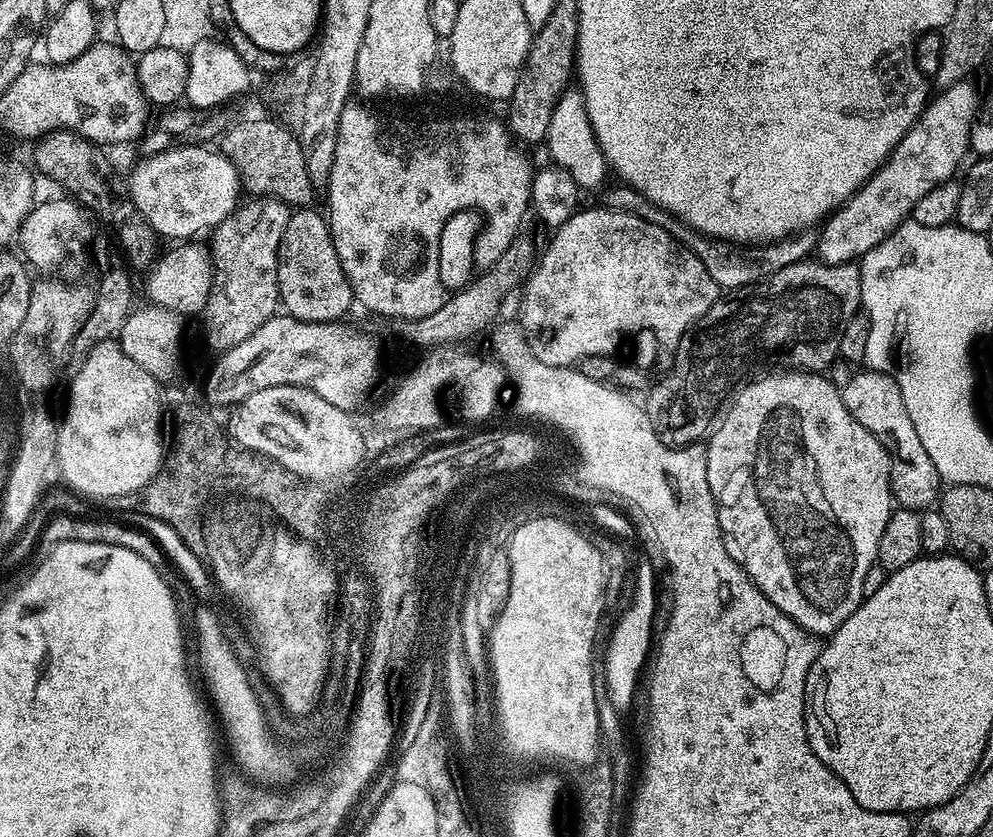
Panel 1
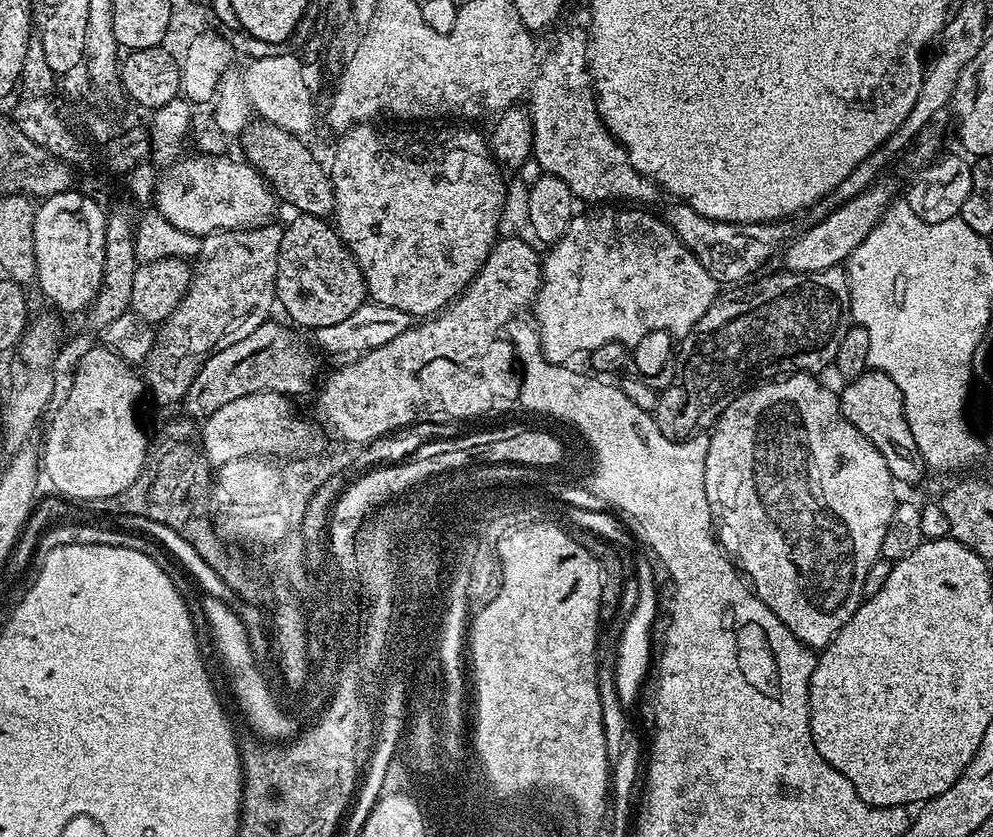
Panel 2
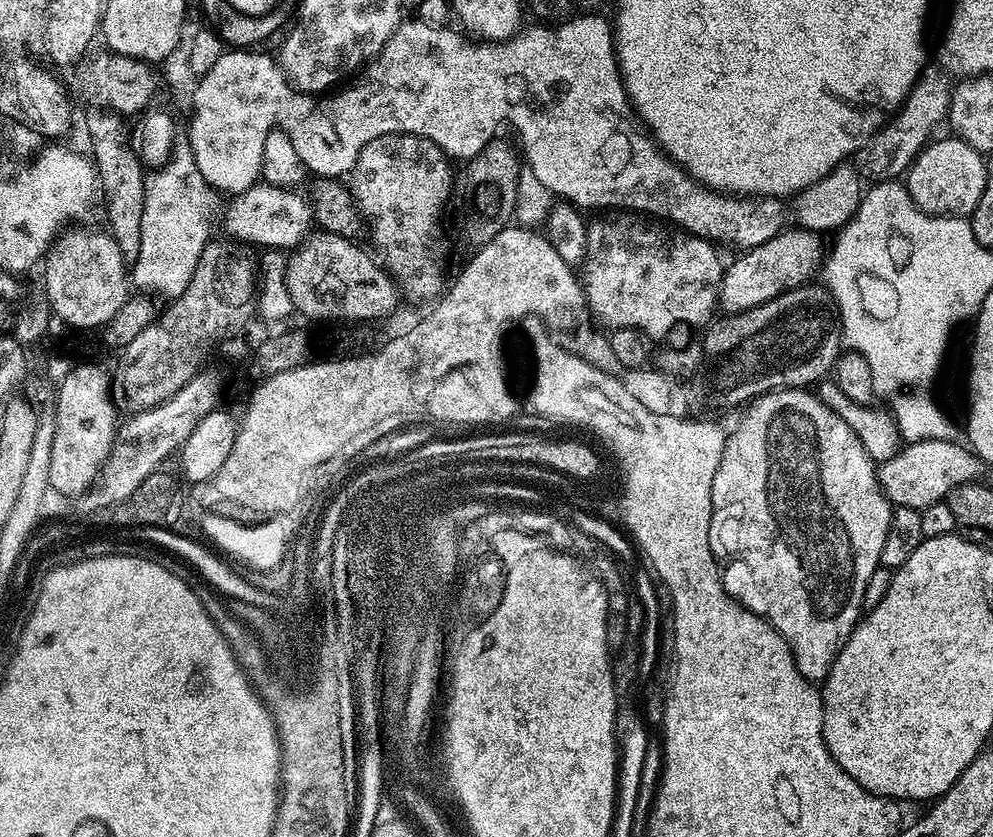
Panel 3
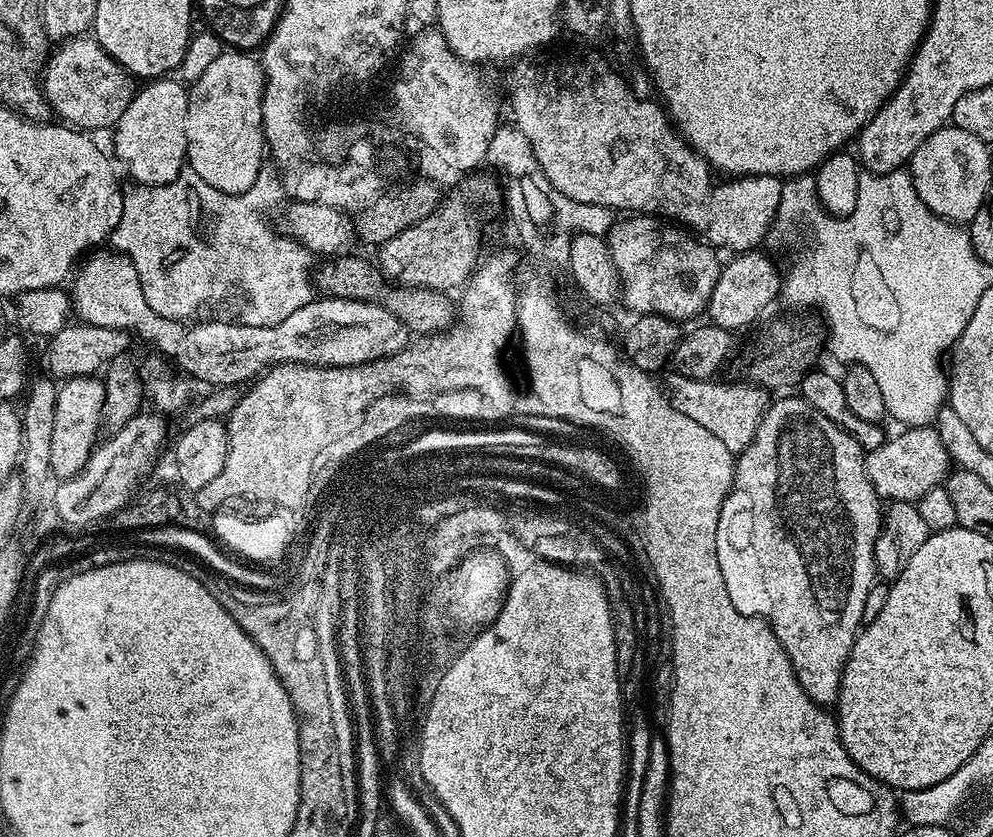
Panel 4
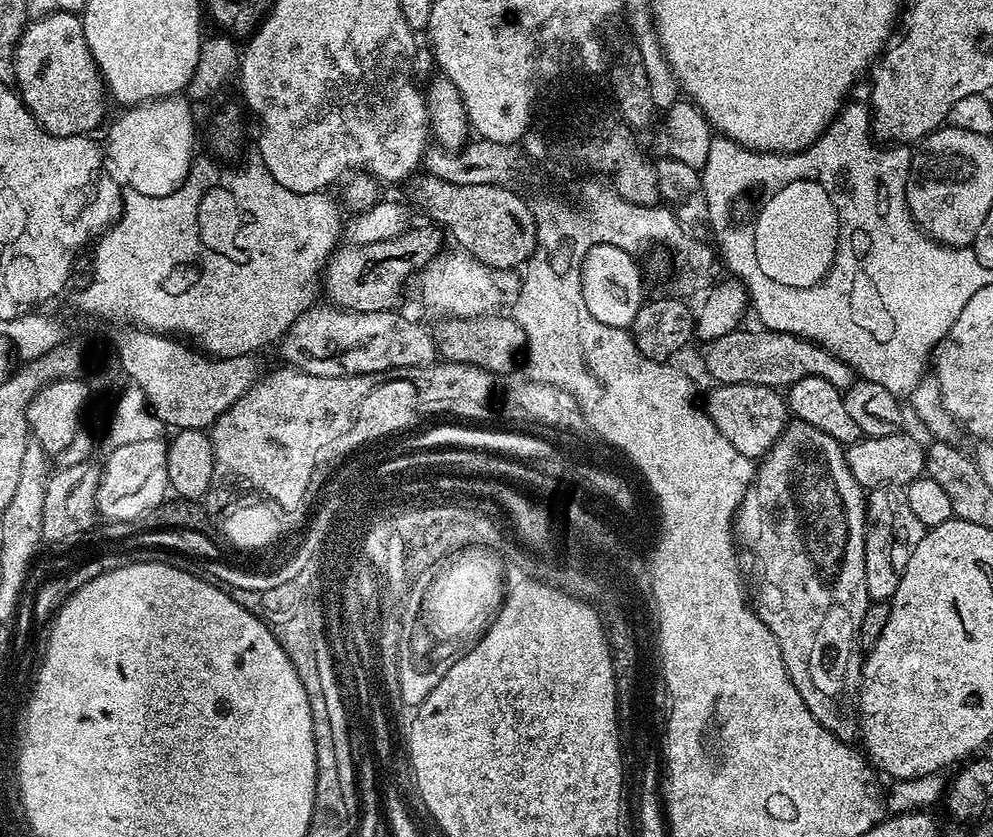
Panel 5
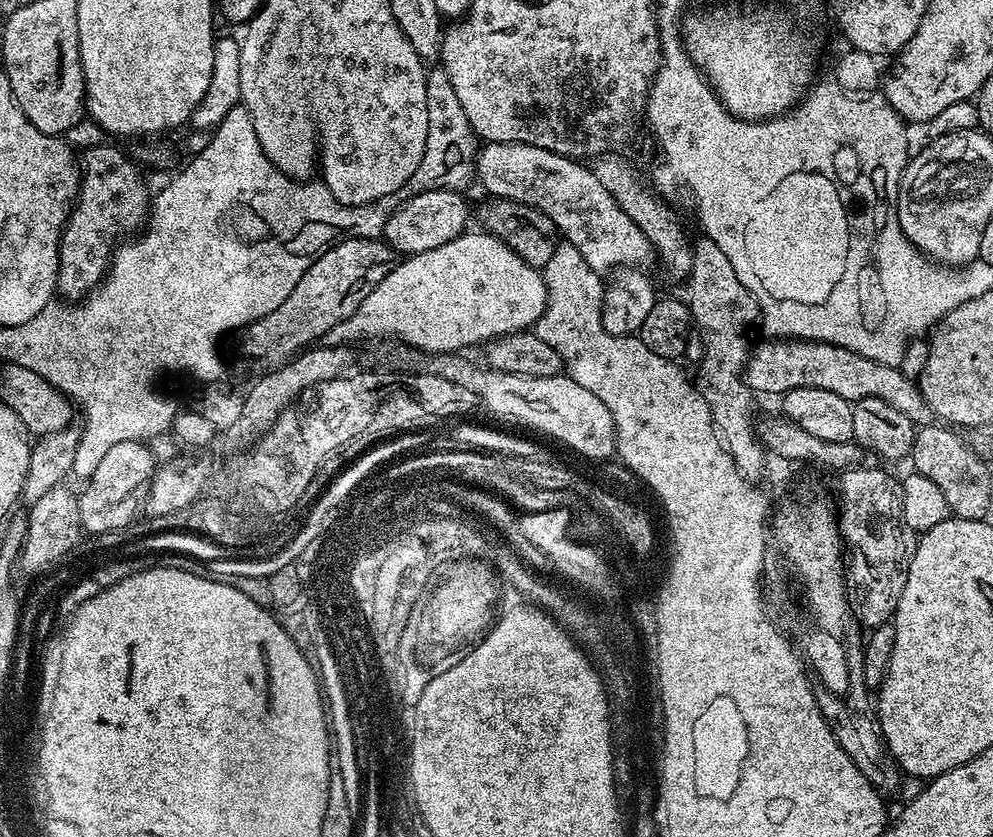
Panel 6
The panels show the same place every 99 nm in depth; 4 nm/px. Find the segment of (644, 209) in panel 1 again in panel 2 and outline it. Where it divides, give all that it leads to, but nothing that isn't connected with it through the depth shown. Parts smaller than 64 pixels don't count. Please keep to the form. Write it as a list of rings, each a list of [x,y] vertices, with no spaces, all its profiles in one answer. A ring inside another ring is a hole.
[[[832,191],[830,195],[818,203],[805,209],[803,214],[787,220],[772,221],[769,224],[732,224],[718,223],[698,214],[692,207],[683,202],[672,202],[672,205],[662,211],[664,223],[671,226],[676,237],[698,258],[706,272],[722,286],[736,286],[747,281],[754,272],[758,271],[774,254],[779,253],[780,247],[791,243],[807,229],[822,222],[834,209],[842,207],[840,198]]]

